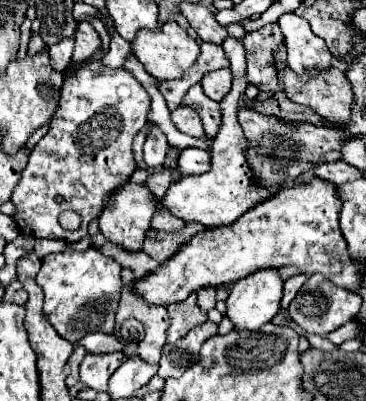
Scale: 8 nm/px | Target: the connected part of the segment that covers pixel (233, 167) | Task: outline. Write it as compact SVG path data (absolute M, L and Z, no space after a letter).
M227 37L221 47L225 49L227 59L231 61L231 71L233 71L233 87L231 91L221 99L221 111L223 111L223 125L221 131L217 133L211 149L211 169L201 175L187 175L181 177L179 181L171 183L163 197L163 207L171 211L171 215L183 219L183 221L193 221L201 223L205 227L221 227L221 225L231 225L235 219L239 219L247 209L255 207L257 203L265 201L271 197L277 189L263 189L253 185L253 175L251 169L247 167L245 161L245 149L247 149L247 139L243 137L241 125L237 121L237 111L239 111L239 101L247 89L247 59L245 59L245 47L241 39Z

